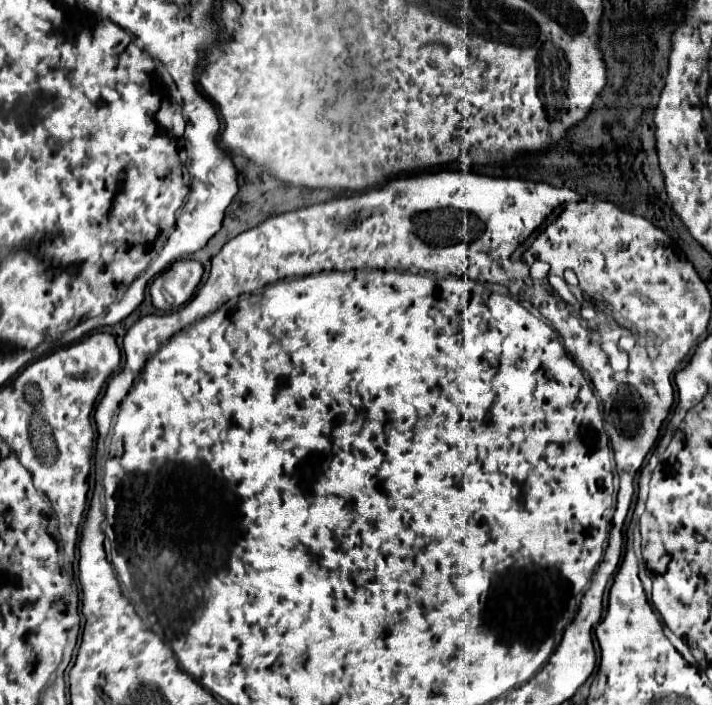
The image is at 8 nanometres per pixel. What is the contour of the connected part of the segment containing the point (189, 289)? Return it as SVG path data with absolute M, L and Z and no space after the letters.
M178 260L164 270L150 286L152 302L158 310L178 310L186 304L202 278L202 264L196 260Z

